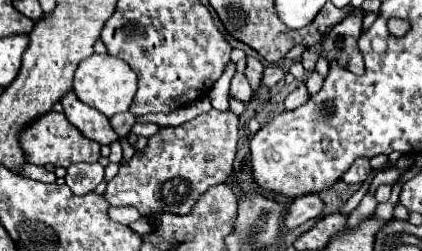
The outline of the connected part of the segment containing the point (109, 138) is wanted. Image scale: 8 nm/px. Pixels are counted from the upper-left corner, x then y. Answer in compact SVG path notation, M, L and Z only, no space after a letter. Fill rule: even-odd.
M68 91L62 99L60 99L62 107L64 107L64 115L66 119L78 127L88 139L98 141L100 145L110 145L114 139L118 139L118 135L114 133L114 129L108 123L108 117L102 115L100 111L96 111L94 107L84 105L74 91Z

